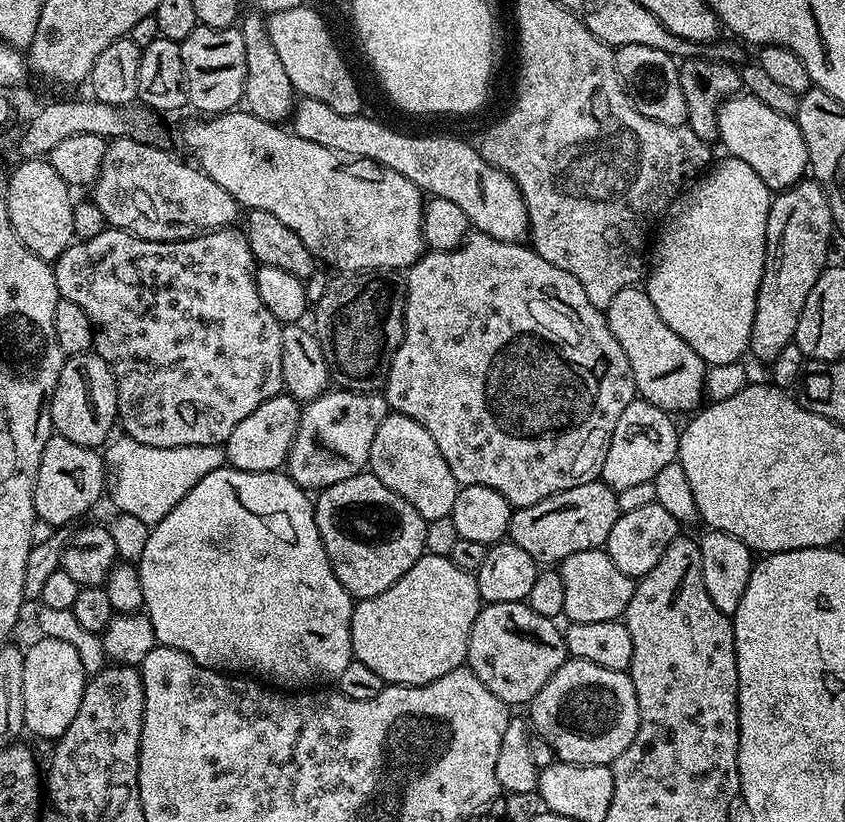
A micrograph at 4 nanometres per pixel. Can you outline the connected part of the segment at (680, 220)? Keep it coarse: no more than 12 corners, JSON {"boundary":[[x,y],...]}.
{"boundary":[[728,156],[668,207],[646,291],[708,366],[748,352],[773,197]]}

